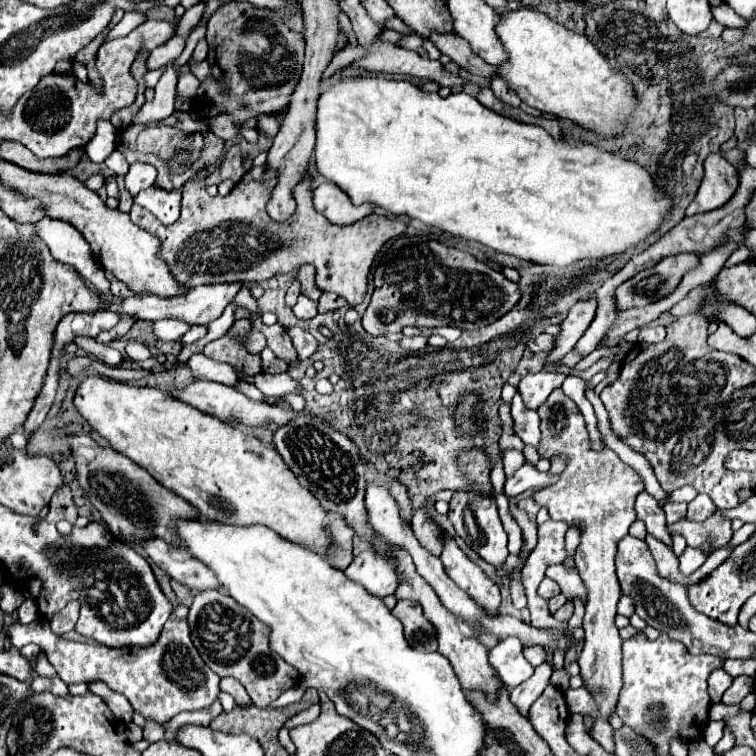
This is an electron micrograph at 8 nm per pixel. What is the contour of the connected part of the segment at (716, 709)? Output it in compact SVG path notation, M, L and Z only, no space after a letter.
M715 704L713 708L711 708L711 716L709 718L713 718L713 720L721 720L723 716L727 716L727 714L735 714L735 712L739 712L741 708L739 706L725 706L725 704Z

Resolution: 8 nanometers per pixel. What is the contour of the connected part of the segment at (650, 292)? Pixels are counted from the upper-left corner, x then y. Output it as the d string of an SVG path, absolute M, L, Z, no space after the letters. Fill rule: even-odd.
M697 254L667 256L659 264L625 280L613 292L617 308L629 310L669 296L683 278L683 274L695 266L695 260L699 260Z

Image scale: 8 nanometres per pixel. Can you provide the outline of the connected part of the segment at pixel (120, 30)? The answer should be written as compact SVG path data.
M126 12L119 24L109 30L108 34L106 35L105 41L111 37L121 36L123 33L124 37L127 36L132 30L134 30L146 20L147 17L142 12Z

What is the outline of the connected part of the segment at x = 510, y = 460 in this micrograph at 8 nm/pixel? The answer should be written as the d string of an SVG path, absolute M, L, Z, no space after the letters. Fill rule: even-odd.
M505 450L503 454L503 468L505 468L505 476L511 476L521 464L525 462L525 456L521 450Z

